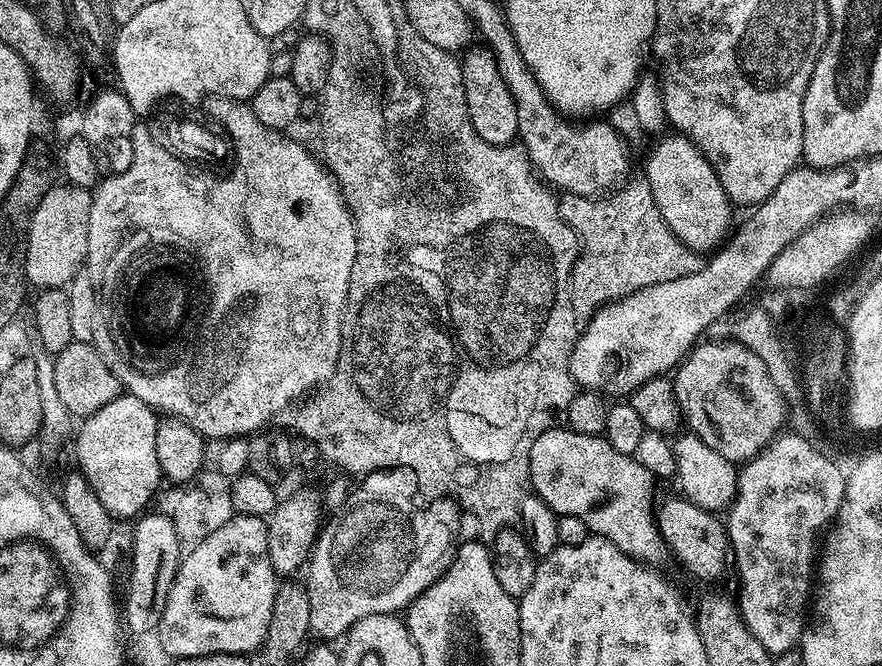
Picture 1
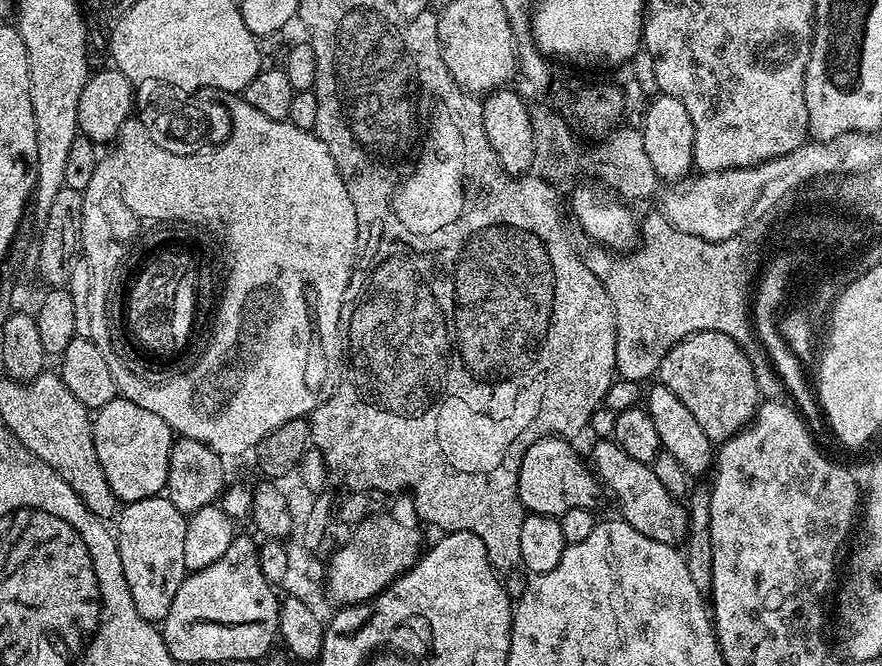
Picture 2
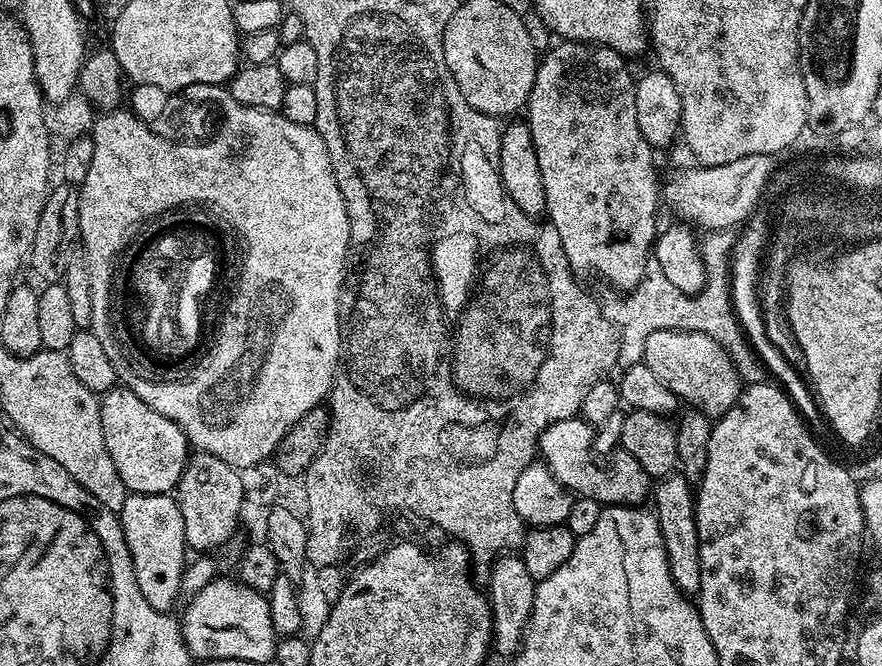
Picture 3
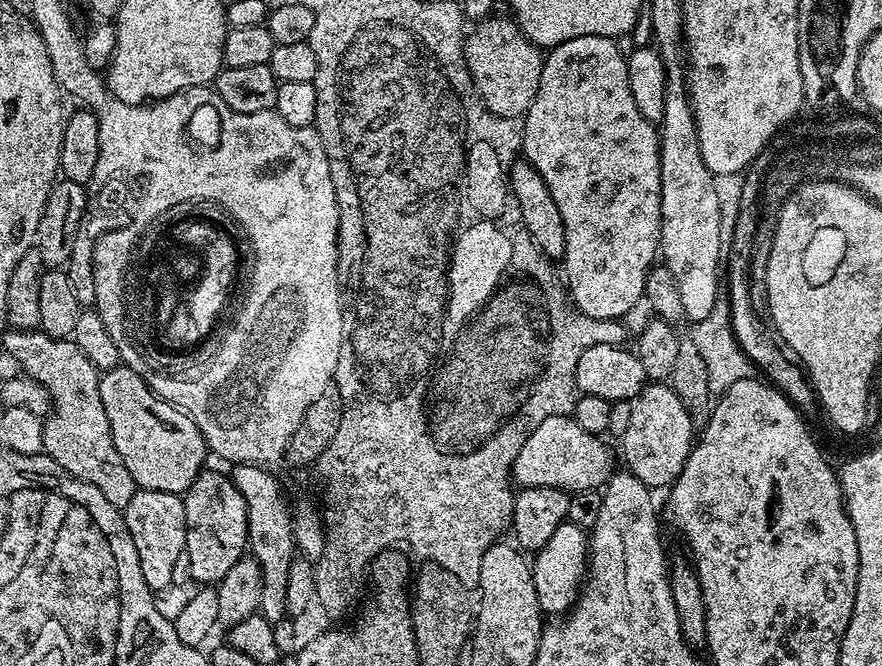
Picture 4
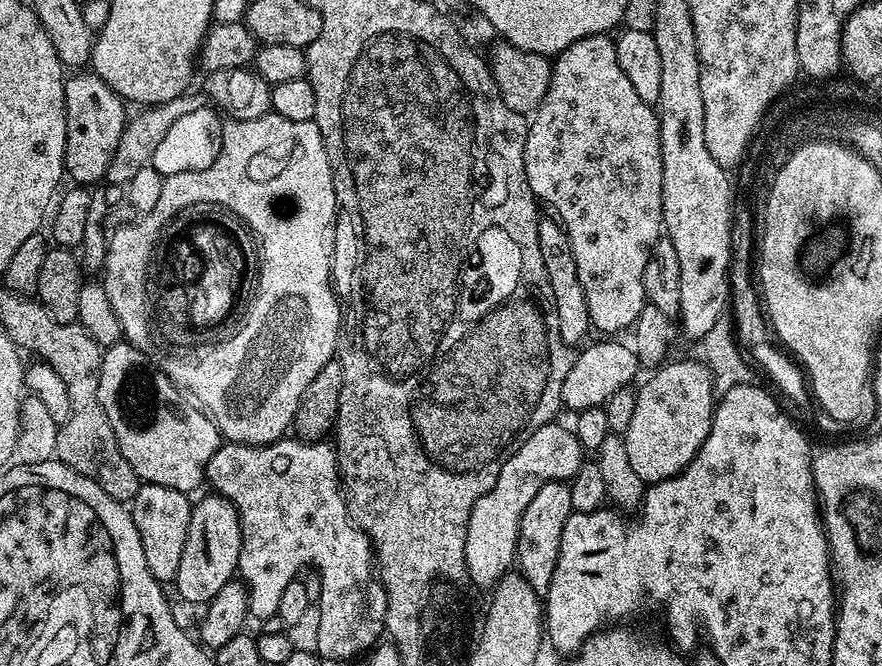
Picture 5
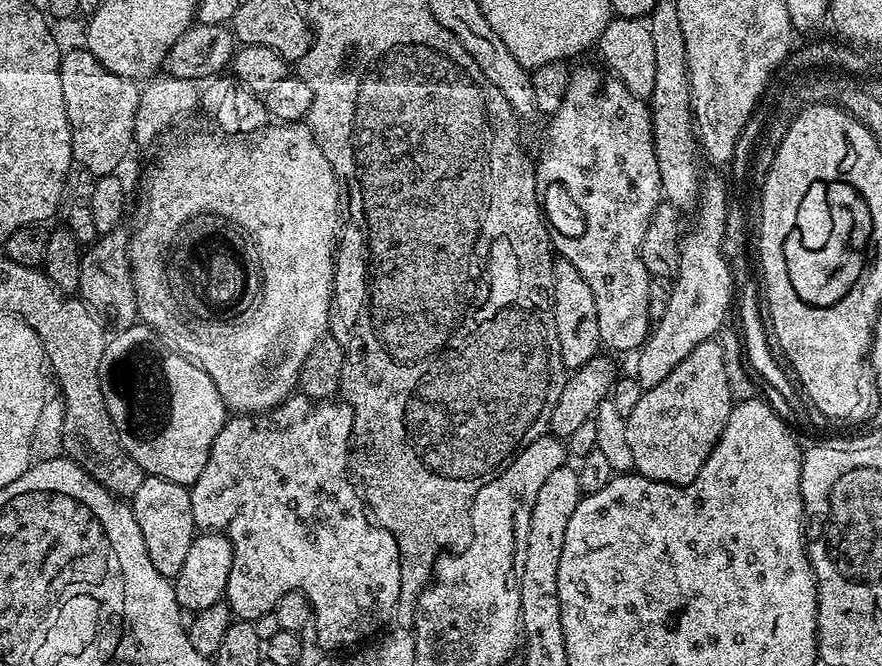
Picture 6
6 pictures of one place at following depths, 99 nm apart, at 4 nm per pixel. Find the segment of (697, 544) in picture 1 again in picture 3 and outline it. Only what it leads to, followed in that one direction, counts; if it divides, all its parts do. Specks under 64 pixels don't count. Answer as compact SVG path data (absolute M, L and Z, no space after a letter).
M583 418L563 420L551 424L540 436L538 456L543 464L558 478L563 488L577 497L589 496L600 503L601 506L614 504L627 504L640 506L644 499L650 496L650 477L642 466L625 448L613 447L613 452L599 456L592 447L596 444L593 425Z

